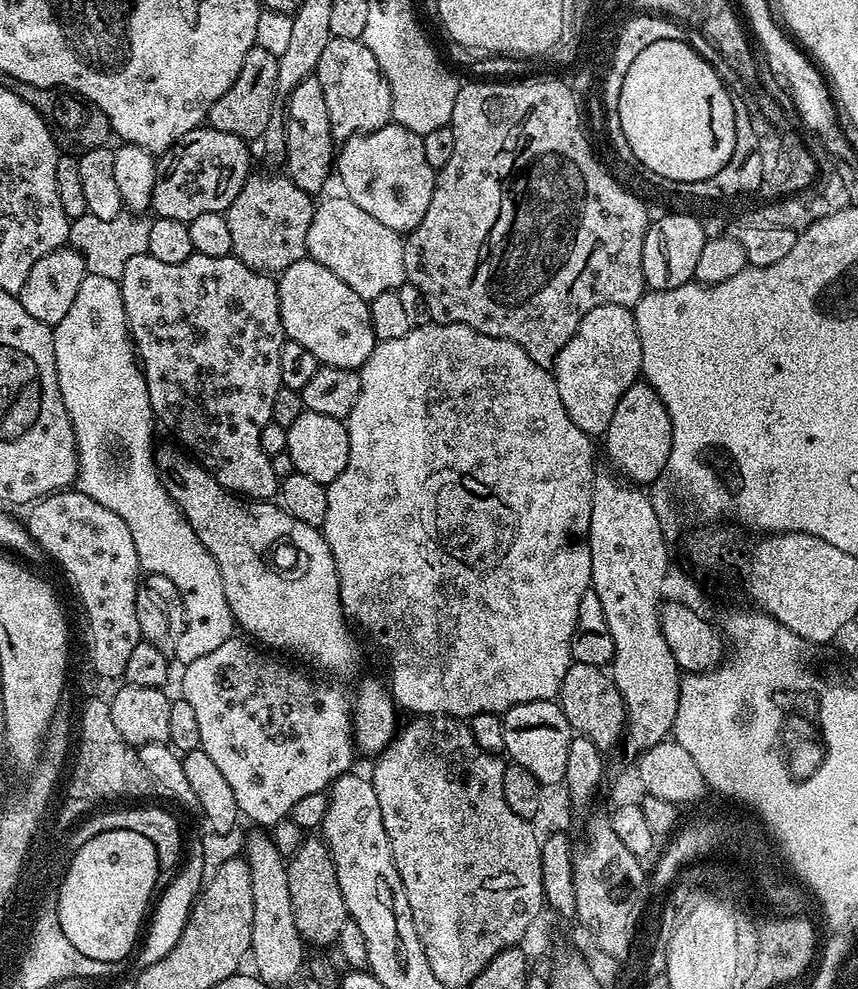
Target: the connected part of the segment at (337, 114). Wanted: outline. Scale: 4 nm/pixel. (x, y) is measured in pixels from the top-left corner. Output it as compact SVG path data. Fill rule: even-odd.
M332 37L330 42L326 42L326 47L318 57L314 75L318 78L318 86L322 86L322 94L326 94L326 114L330 114L333 141L343 142L359 132L373 132L389 123L392 115L392 95L374 54L370 54L363 39Z

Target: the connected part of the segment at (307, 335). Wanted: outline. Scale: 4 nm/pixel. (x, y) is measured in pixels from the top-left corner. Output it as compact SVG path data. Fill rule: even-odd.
M310 258L294 262L294 266L286 266L286 270L279 273L276 289L280 321L284 327L285 337L298 342L301 346L306 346L306 350L314 354L314 358L320 365L329 364L358 370L366 362L366 358L370 358L378 341L374 334L374 326L370 322L369 301L354 294L354 290L350 290L350 286L346 286L346 282L342 282L342 278L337 278L331 270L326 270L326 266Z

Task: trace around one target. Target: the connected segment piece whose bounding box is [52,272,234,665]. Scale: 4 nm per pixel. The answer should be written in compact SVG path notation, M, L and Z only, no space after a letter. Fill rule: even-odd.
M85 274L70 310L66 310L66 318L62 318L62 322L54 326L52 341L58 386L68 417L72 419L76 439L78 467L75 487L82 494L94 498L94 502L102 502L106 510L114 510L114 514L118 514L118 518L126 522L126 527L130 529L130 538L134 538L134 550L138 550L141 569L145 573L153 572L156 576L165 576L180 591L188 629L176 636L174 656L175 659L180 659L181 665L194 662L194 658L202 658L202 654L210 654L210 650L218 650L222 642L233 639L234 621L226 602L226 590L222 590L222 574L218 570L218 562L210 554L210 550L202 546L198 534L194 534L188 519L170 498L170 494L166 494L158 478L154 443L152 444L152 435L158 429L158 421L152 415L144 373L138 363L132 337L128 335L120 282L102 278L102 274Z

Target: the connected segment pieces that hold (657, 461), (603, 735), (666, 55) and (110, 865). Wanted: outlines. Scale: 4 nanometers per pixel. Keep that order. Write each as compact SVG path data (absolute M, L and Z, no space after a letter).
M634 383L622 398L618 398L618 407L614 410L614 418L610 418L610 426L604 431L602 443L609 462L613 464L611 467L623 479L637 486L649 486L659 476L665 475L672 445L672 427L662 398L658 398L649 384Z
M575 662L571 664L566 670L566 678L562 678L558 703L566 714L573 733L590 738L590 742L602 750L608 750L615 744L617 747L626 731L624 699L611 675L603 667Z
M673 38L666 41L654 42L646 50L642 50L634 62L626 70L625 80L622 82L621 96L618 98L618 118L621 119L622 134L626 136L631 150L642 165L649 170L654 170L656 174L663 178L670 178L678 182L698 182L706 180L712 175L717 174L731 160L731 154L734 153L735 146L735 108L732 105L733 93L724 89L724 84L720 81L720 76L691 48L688 44L683 44L679 38Z
M106 830L106 834L98 834L97 840L91 840L88 848L83 848L80 856L74 857L72 872L66 874L64 900L60 900L58 906L60 920L64 920L66 938L70 938L70 943L82 950L86 958L100 960L109 966L115 965L115 960L124 960L128 955L131 957L142 932L140 923L145 923L150 908L148 899L156 888L156 879L161 879L161 876L160 859L150 838L134 834L134 830Z

